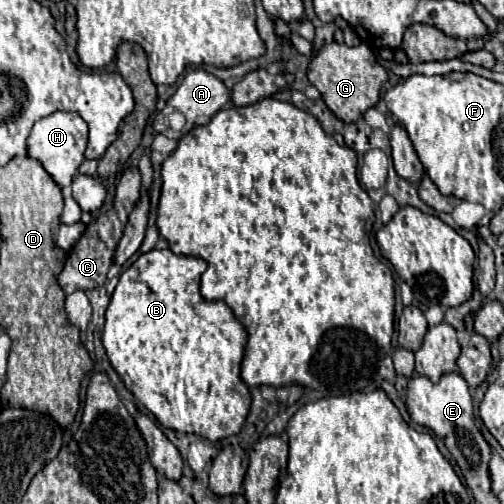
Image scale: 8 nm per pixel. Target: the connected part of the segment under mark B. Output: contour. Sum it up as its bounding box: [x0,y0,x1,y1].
[101,248,251,442]

